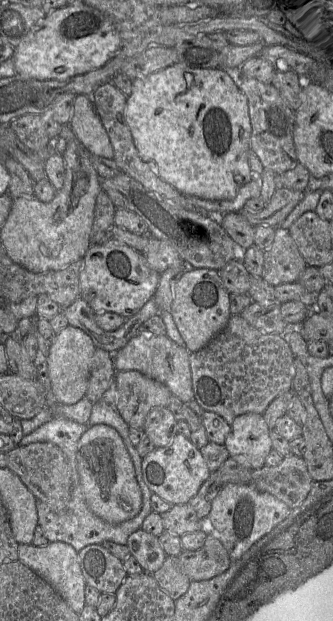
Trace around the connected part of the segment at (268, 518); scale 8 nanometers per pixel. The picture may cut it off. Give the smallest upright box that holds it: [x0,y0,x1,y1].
[205,484,291,561]

